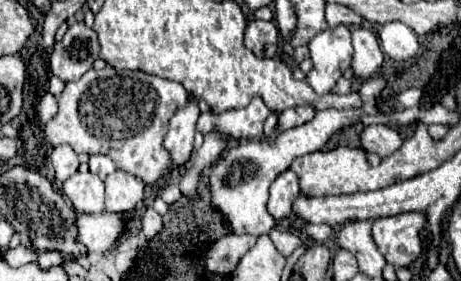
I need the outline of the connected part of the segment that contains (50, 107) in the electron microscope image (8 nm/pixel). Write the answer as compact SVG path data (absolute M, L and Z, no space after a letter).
M41 92L35 104L35 118L47 124L57 114L57 98L51 92Z

